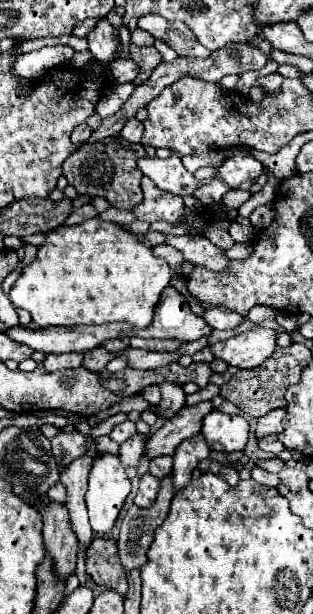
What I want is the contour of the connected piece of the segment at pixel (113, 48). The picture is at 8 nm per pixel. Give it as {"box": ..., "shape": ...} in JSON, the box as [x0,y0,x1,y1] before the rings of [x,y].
{"box":[88,19,118,63],"shape":[[[106,19],[98,21],[94,31],[88,35],[88,45],[92,57],[100,63],[114,63],[118,59],[118,31],[114,31]]]}

